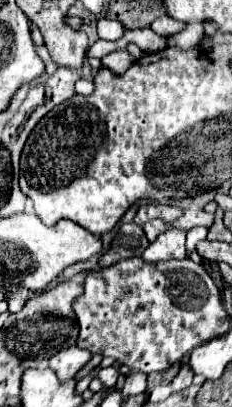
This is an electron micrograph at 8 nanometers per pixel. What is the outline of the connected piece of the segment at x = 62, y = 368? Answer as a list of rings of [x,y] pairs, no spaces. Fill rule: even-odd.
[[[69,347],[59,351],[57,355],[53,355],[49,359],[49,367],[53,371],[57,371],[59,379],[69,379],[73,375],[77,375],[77,371],[91,359],[91,353],[81,349],[81,347]]]

